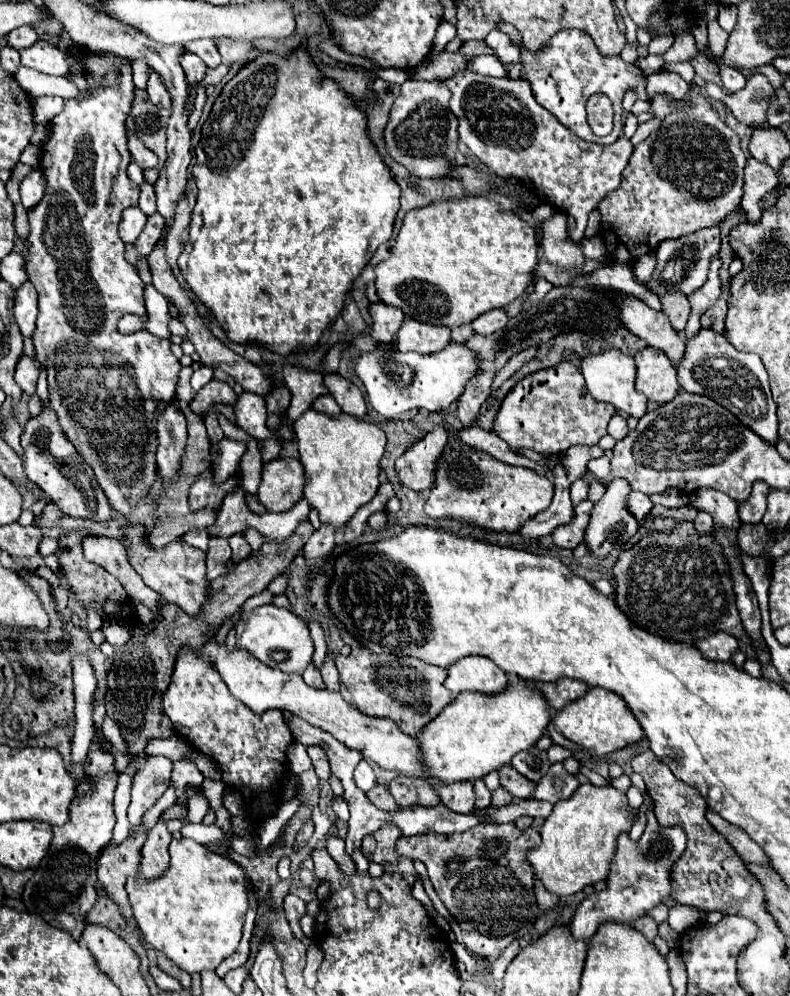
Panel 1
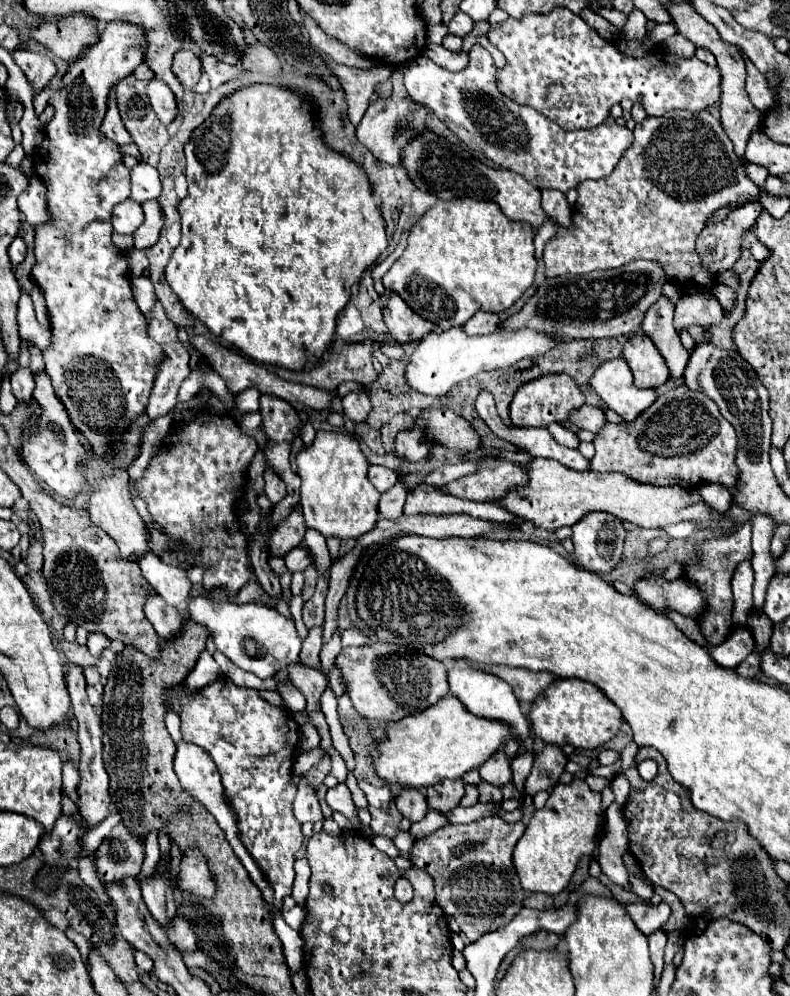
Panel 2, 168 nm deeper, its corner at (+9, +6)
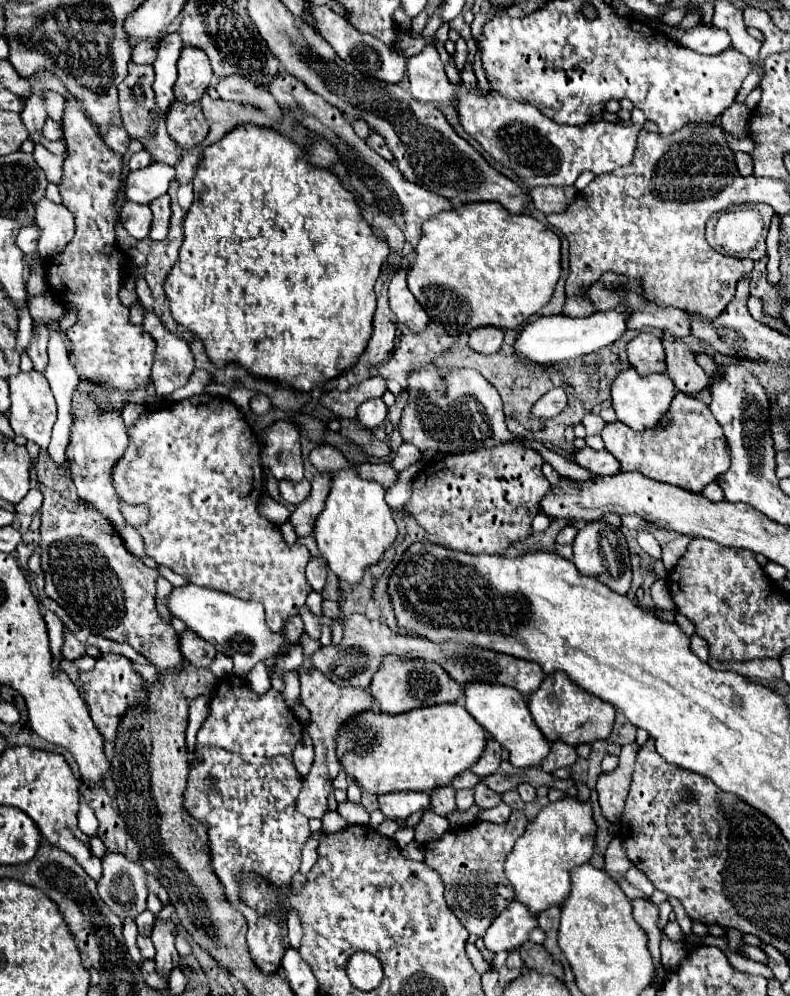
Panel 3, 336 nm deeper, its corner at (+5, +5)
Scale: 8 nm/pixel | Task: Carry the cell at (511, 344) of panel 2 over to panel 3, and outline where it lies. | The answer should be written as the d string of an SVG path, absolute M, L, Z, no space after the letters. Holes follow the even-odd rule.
M615 308L609 312L597 312L585 318L571 318L571 316L541 316L539 320L521 328L517 340L513 342L513 352L519 358L527 358L537 364L555 364L565 362L571 358L579 358L591 352L597 352L609 344L613 344L625 332L625 318L629 308Z

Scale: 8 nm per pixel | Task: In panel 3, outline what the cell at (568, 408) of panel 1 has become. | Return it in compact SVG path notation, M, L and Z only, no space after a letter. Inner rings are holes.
M553 388L547 394L543 394L531 408L531 414L541 420L555 418L559 412L563 412L567 406L567 394L563 388Z

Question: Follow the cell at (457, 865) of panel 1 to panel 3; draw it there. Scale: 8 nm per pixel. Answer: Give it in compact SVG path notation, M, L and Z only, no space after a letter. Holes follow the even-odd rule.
M513 810L511 818L503 824L495 824L495 822L477 822L471 826L461 826L455 828L447 834L443 834L439 840L433 840L429 844L425 844L425 864L431 866L433 870L437 870L445 882L445 900L449 904L449 908L453 910L453 914L461 920L461 924L475 936L483 938L489 924L515 900L513 896L513 886L509 886L509 880L505 876L503 864L507 854L511 852L513 844L523 836L525 828L527 828L529 820L525 818L523 812Z

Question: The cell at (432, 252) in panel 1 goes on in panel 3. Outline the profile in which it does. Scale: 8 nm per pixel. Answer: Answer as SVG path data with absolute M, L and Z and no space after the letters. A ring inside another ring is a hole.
M473 202L439 212L423 224L407 284L429 318L441 324L451 336L471 332L479 326L517 328L549 302L561 274L559 262L561 242L545 224L529 214L513 216L497 202Z

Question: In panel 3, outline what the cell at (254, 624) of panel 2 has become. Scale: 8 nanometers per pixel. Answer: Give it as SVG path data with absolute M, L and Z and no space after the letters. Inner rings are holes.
M187 584L183 588L173 588L169 594L167 608L171 614L175 614L179 620L187 624L189 630L199 634L203 640L215 646L217 652L227 654L233 658L233 672L243 676L247 674L257 662L267 662L269 658L275 658L275 664L271 666L271 686L279 692L283 692L283 676L285 672L291 672L299 668L303 660L303 646L299 642L291 642L283 632L273 632L265 622L263 606L257 602L245 602L235 596L223 594L213 588L201 588L195 584Z

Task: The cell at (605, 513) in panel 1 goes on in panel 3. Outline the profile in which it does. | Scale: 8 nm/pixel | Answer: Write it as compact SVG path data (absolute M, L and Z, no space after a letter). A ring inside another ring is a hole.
M595 520L587 522L583 528L579 528L575 540L573 540L573 564L577 570L585 576L595 576L599 582L609 586L611 590L619 594L629 592L631 584L631 564L629 564L629 550L627 550L627 540L623 532L609 522Z

